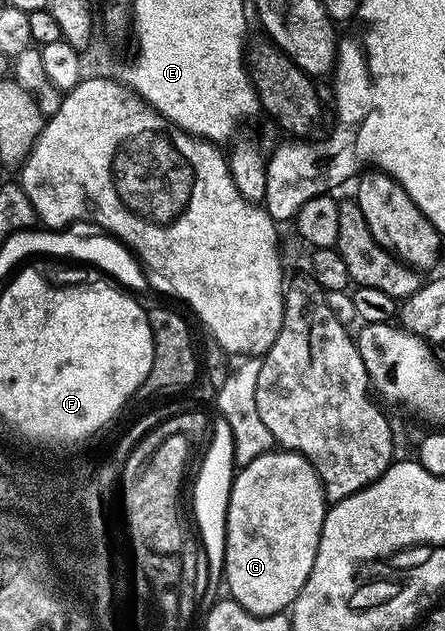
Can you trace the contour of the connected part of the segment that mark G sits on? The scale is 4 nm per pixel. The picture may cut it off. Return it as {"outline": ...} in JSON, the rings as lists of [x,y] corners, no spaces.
{"outline":[[[272,449],[238,468],[232,481],[227,515],[227,552],[224,557],[225,587],[230,598],[254,615],[278,615],[286,612],[301,593],[321,541],[329,500],[315,466],[297,451]]]}

